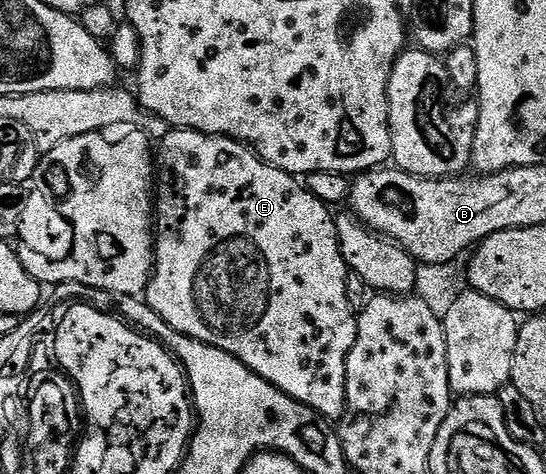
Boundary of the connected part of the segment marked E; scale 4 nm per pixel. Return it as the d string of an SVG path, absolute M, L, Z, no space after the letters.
M179 128L169 129L165 138L159 139L158 153L154 158L155 165L158 167L158 181L154 186L154 269L152 272L152 281L149 282L146 291L146 301L148 307L166 324L170 324L178 332L182 332L188 338L197 338L200 342L205 342L208 346L217 346L219 350L225 350L227 354L233 354L237 360L246 364L256 374L262 376L266 381L277 386L282 392L286 392L291 398L294 398L306 404L311 410L316 411L322 418L329 420L339 420L344 414L344 407L348 404L348 357L356 343L356 319L357 311L350 308L348 299L348 275L350 273L348 265L344 263L344 257L340 251L340 241L336 231L336 219L333 211L322 200L318 200L308 191L307 185L297 175L287 174L278 168L274 168L270 163L264 162L257 156L245 143L237 142L234 138L225 138L219 134L203 134L197 130L181 130Z

